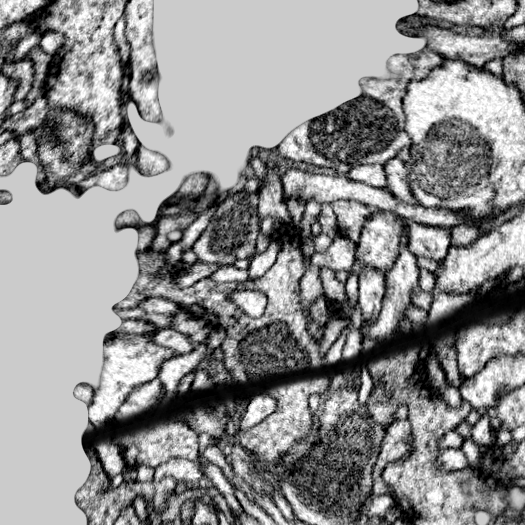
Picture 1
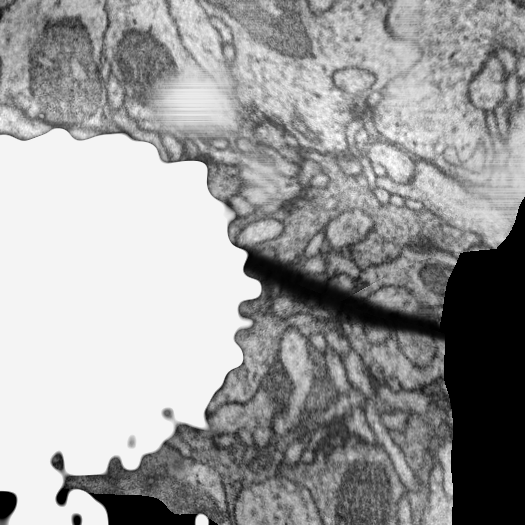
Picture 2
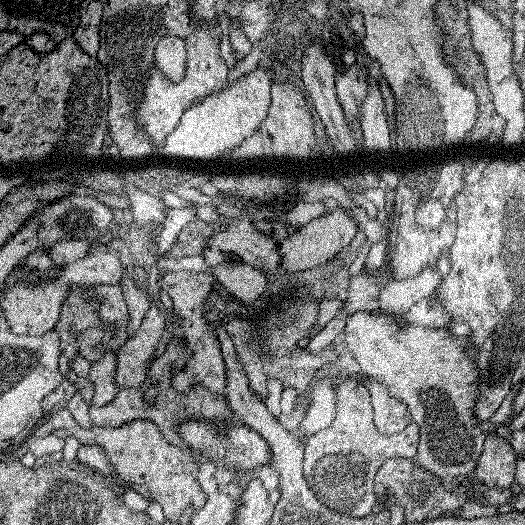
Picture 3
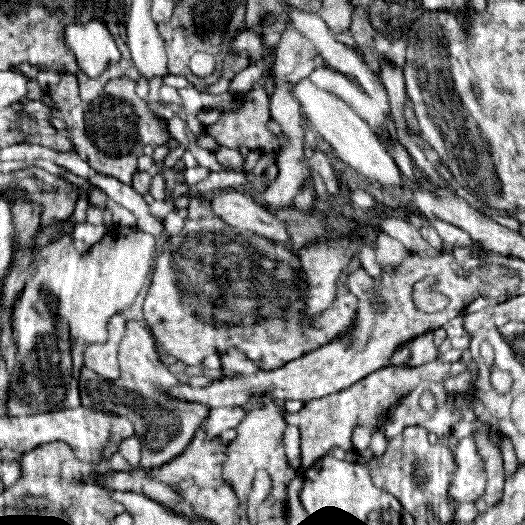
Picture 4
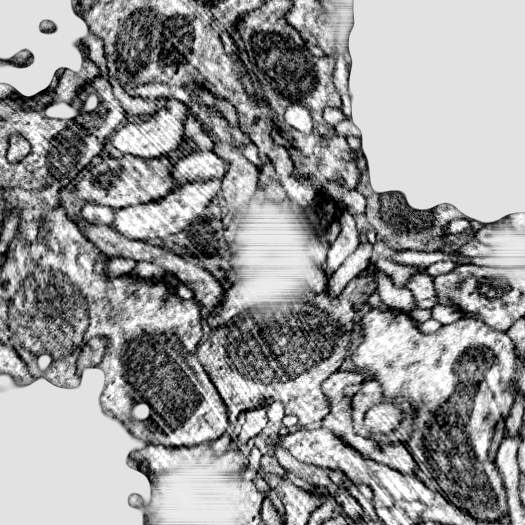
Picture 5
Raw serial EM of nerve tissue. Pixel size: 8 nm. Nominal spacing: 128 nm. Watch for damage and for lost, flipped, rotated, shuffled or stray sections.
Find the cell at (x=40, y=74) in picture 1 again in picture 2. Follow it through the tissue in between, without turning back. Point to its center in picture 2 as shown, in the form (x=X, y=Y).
(x=486, y=91)

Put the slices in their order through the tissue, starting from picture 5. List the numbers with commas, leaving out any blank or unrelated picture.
5, 4, 3, 2, 1

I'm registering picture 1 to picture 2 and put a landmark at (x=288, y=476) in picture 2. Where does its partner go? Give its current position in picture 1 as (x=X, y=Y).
(x=132, y=498)

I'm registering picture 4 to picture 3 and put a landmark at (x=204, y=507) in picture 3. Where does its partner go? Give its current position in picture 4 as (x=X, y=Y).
(x=322, y=432)

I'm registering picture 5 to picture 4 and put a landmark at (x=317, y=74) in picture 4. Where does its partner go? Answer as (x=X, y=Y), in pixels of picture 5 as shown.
(x=205, y=157)

